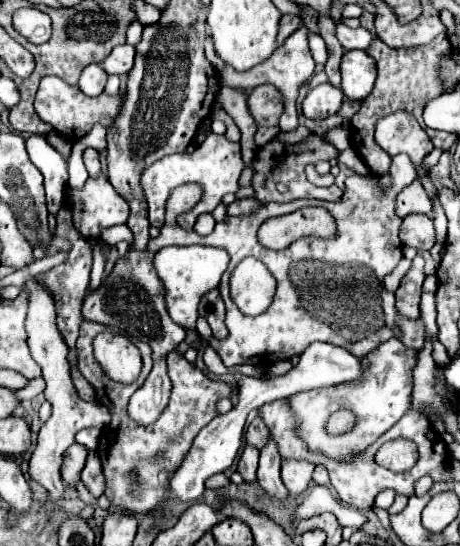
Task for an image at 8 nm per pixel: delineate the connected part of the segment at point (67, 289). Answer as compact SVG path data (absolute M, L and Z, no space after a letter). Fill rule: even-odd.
M63 207L59 213L57 213L57 227L55 227L55 235L61 235L65 239L69 239L71 243L71 253L69 253L69 259L65 263L61 263L59 267L43 273L43 281L45 285L53 291L55 295L55 301L57 301L57 327L65 339L65 343L69 347L75 347L75 341L77 341L77 331L79 331L79 325L81 325L81 305L83 305L83 299L87 295L87 287L89 287L89 273L91 273L91 263L93 263L93 249L91 245L77 235L77 229L73 227L73 221L71 221L71 215L69 215L69 207Z

